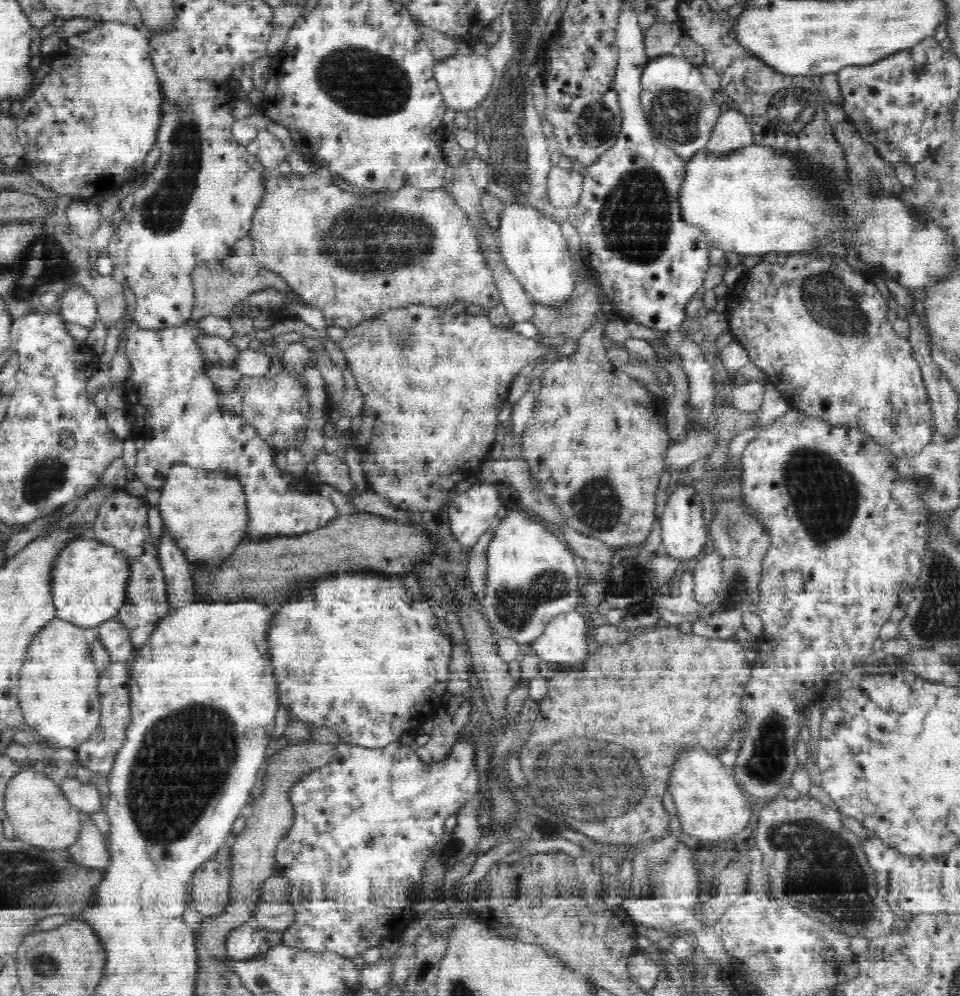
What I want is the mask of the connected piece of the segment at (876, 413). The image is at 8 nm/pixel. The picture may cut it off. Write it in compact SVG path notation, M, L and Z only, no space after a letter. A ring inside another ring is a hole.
M802 252L802 254L776 254L776 253L766 253L764 255L764 260L760 262L757 266L750 269L749 271L744 274L742 279L734 286L734 292L727 297L727 300L731 302L730 308L727 312L728 319L729 319L729 332L732 333L734 338L740 341L742 346L746 347L746 350L749 352L750 360L758 366L760 370L764 372L766 375L766 379L769 383L772 383L780 392L785 395L790 403L792 409L800 410L810 416L815 416L821 418L828 422L828 424L832 424L838 427L852 427L862 431L862 433L866 434L867 437L870 437L874 443L880 445L880 447L884 449L888 449L891 453L895 454L896 456L914 456L918 454L927 444L934 442L937 439L935 424L934 424L934 415L933 415L933 408L931 402L929 401L929 396L923 383L923 377L921 376L921 369L918 365L918 361L914 358L912 349L910 348L911 344L908 339L900 337L895 331L892 330L892 324L886 318L886 312L889 310L889 306L887 306L886 300L882 298L882 294L879 292L878 288L874 285L874 283L870 282L869 279L861 275L856 270L852 269L851 266L845 262L846 256L843 255L844 260L838 260L838 258L826 258L826 256L822 256L822 258L816 258L816 260L812 260L810 256L808 256L808 252Z

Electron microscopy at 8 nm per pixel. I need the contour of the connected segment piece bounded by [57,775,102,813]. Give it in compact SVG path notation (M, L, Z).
M72 775L57 786L72 808L85 813L102 809L100 793L93 786L80 783Z

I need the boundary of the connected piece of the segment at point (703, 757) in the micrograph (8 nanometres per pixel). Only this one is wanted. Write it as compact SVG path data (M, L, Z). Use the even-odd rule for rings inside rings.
M694 748L694 750L688 751L675 764L675 766L676 766L676 770L674 770L672 774L669 788L671 790L671 795L673 796L675 806L677 808L677 816L679 818L679 821L681 822L683 832L689 834L690 836L693 836L694 838L704 843L718 842L719 840L728 840L728 842L734 842L734 840L742 840L742 836L745 836L747 838L748 824L750 824L750 820L752 820L752 814L754 814L757 808L754 806L753 800L751 799L749 794L746 793L744 789L742 789L742 786L740 786L731 768L724 766L724 764L722 764L722 762L718 759L717 756L708 755L708 753L706 753L706 751L704 751L702 748Z

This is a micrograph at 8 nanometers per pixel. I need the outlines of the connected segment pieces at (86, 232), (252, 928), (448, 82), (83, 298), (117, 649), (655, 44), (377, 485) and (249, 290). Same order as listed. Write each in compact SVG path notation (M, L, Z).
M86 199L73 200L67 207L66 214L70 223L70 232L74 232L80 238L87 240L102 223L100 208Z
M247 921L242 926L234 928L227 940L229 958L234 961L246 960L262 952L268 931L268 929L262 929L253 921Z
M456 55L435 66L435 77L442 91L447 107L457 112L467 112L477 106L490 94L495 81L495 72L484 55Z
M80 288L70 290L70 292L64 294L60 315L65 322L80 324L88 330L94 327L99 318L97 303Z
M114 617L96 627L98 637L108 649L111 662L124 662L132 654L128 631L121 621Z
M655 21L644 31L646 52L650 59L677 53L677 44L685 34L678 22L668 24L668 22Z
M415 303L406 307L388 308L378 312L375 316L364 318L360 321L360 324L345 329L344 336L338 344L348 362L347 369L354 376L356 387L362 392L365 404L362 413L358 414L362 418L360 428L356 433L351 434L352 446L358 452L360 464L364 468L366 491L378 493L378 496L382 496L390 506L396 507L404 516L412 516L417 512L437 510L447 506L450 497L454 494L456 484L467 477L468 472L478 468L489 456L496 440L496 430L498 430L499 424L498 412L500 412L502 404L508 399L506 392L508 392L508 386L512 378L518 375L520 369L527 365L535 368L535 365L542 362L542 356L545 354L545 351L533 338L523 337L516 333L513 327L494 325L488 314L484 316L472 312L454 312L453 308L446 308L444 305L434 307L433 305Z
M248 235L244 241L235 245L233 252L227 258L200 261L192 270L190 276L191 282L194 283L194 301L193 308L190 310L191 318L201 319L208 315L227 318L232 314L231 310L235 303L264 290L275 290L276 294L282 294L290 300L298 299L303 306L306 305L302 295L292 291L285 278L280 278L276 272L260 268L260 264L255 260L256 255L253 253L252 244L246 242L247 239Z

